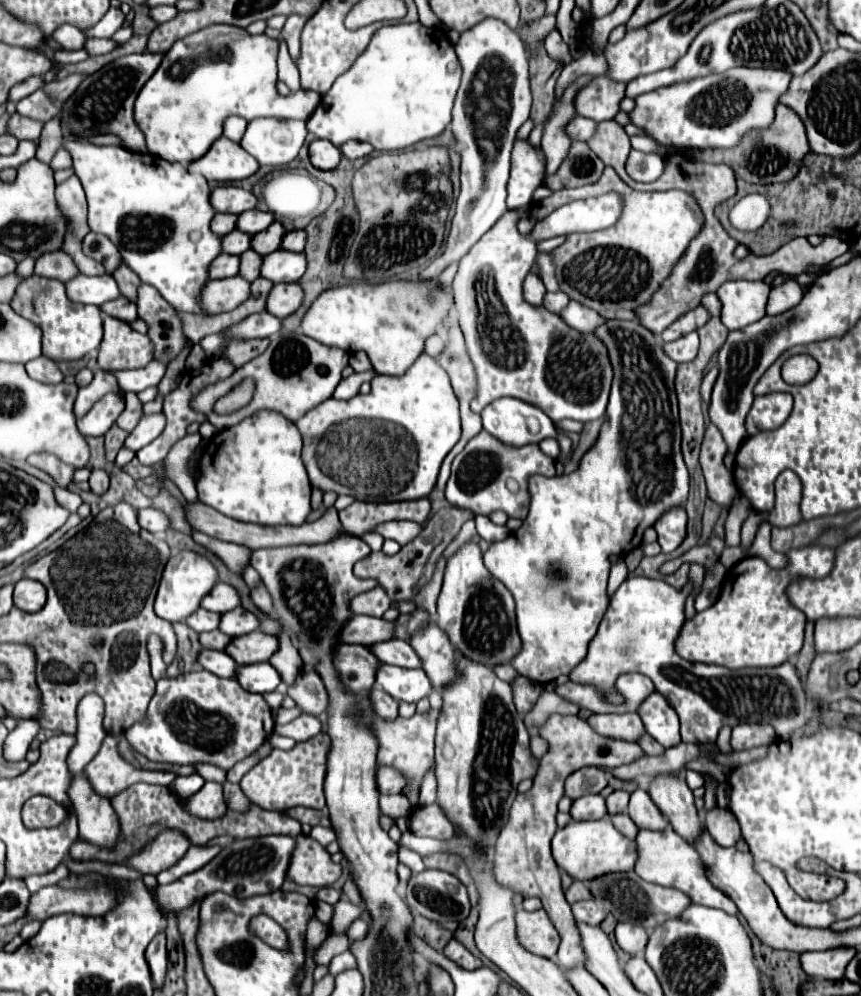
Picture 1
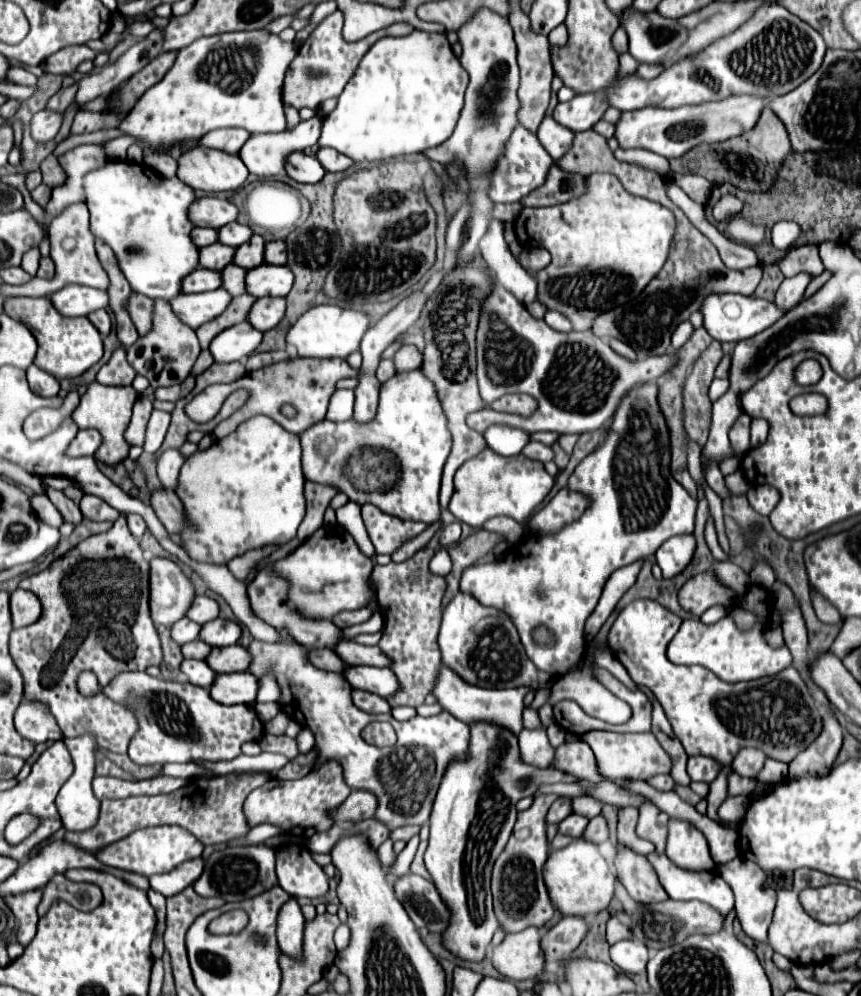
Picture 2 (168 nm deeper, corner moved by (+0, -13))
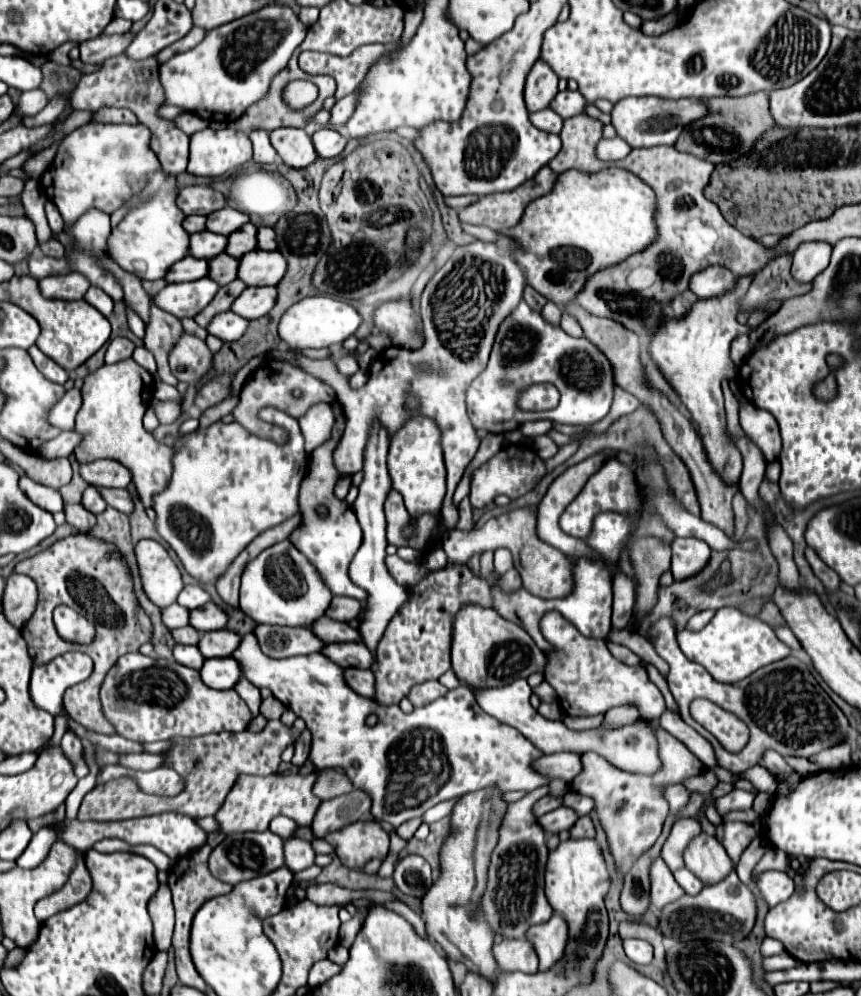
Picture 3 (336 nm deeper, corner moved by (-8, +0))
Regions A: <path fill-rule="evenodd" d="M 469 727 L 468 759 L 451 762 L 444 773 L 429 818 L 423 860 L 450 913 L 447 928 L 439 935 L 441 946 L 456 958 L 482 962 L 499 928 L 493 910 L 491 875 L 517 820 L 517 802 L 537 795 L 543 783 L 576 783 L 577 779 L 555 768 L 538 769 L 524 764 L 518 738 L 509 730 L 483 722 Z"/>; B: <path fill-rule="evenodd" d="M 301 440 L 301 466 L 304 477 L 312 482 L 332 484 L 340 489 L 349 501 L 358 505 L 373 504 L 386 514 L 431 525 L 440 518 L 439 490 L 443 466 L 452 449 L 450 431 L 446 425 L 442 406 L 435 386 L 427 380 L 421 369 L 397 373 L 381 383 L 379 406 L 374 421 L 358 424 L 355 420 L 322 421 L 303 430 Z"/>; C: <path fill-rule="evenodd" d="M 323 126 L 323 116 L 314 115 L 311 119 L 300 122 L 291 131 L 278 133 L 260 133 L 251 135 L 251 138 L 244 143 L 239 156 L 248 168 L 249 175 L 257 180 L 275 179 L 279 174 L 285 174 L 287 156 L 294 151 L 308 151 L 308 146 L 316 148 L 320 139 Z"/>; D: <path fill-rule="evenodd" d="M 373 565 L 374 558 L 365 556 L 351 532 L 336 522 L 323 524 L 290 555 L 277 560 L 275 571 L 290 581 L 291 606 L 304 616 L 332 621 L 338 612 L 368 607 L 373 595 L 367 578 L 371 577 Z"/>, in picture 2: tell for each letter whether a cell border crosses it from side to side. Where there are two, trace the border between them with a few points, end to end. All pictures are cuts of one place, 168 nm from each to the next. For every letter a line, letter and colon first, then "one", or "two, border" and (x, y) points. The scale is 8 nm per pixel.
A: one
B: one
C: one
D: one

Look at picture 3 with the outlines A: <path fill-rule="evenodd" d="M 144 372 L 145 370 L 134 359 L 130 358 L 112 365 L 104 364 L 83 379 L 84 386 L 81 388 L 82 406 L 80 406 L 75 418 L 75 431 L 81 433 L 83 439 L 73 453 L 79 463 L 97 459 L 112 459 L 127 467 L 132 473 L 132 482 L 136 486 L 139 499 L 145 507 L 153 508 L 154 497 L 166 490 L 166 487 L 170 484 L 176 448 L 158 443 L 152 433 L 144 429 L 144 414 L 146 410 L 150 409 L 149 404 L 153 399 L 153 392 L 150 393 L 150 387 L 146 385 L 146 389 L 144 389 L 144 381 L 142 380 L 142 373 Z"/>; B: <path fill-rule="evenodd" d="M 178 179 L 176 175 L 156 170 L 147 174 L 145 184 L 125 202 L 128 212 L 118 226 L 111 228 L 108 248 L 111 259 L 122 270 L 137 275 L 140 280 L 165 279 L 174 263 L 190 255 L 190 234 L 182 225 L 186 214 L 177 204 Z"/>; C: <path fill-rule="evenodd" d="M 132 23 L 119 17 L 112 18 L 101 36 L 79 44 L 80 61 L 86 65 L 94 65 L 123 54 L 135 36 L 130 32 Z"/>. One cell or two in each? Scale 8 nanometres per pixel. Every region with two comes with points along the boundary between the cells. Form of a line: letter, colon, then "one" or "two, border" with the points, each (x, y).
A: one
B: one
C: two, border (129, 32), (115, 34), (101, 35)

